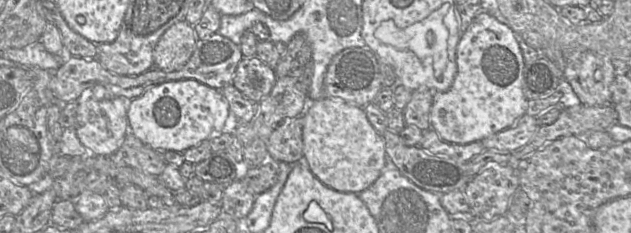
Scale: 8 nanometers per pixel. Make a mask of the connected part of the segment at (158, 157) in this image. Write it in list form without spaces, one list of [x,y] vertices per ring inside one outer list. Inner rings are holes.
[[[128,116],[124,141],[110,159],[116,166],[128,166],[152,176],[159,176],[166,169],[167,164],[164,152],[145,145],[131,132]]]

